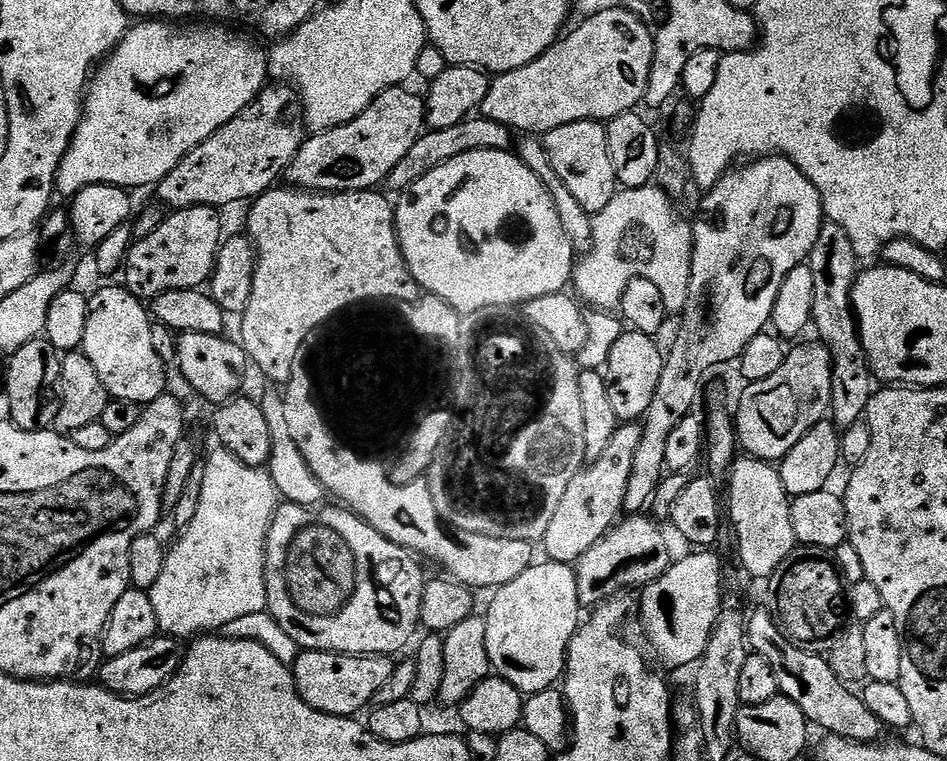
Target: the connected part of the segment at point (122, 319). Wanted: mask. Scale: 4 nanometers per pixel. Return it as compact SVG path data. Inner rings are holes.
M123 286L100 288L96 293L91 293L82 351L86 358L90 358L90 362L94 362L94 370L98 370L98 378L102 378L102 386L106 386L111 399L147 406L165 395L167 388L164 387L168 384L169 369L162 362L162 358L158 358L158 350L154 350L153 323L145 301L139 300L133 292Z

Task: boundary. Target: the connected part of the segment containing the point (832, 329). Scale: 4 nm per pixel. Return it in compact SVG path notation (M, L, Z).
M825 222L818 234L818 242L814 242L814 250L808 256L807 261L810 270L814 270L814 310L812 311L811 327L816 328L819 343L827 348L832 355L832 389L830 398L831 419L837 429L849 428L854 422L858 422L868 411L868 403L874 391L874 377L869 369L867 360L864 359L864 347L860 341L860 328L856 325L856 313L852 307L852 288L856 284L858 275L858 258L854 254L854 246L850 246L850 238L846 238L846 230L842 226Z

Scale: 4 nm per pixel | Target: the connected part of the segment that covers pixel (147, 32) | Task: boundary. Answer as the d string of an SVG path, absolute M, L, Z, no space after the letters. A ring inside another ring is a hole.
M148 18L143 22L133 23L120 39L120 45L108 53L106 59L95 69L94 75L91 77L84 98L84 112L80 116L74 138L62 158L56 175L56 192L72 198L82 189L95 184L109 184L125 190L144 188L147 184L155 186L166 178L166 174L170 174L170 170L174 170L174 166L178 166L178 162L182 162L182 158L186 158L186 154L193 152L202 141L210 138L210 134L214 134L222 126L226 126L226 122L233 120L270 80L268 52L260 49L256 44L251 44L248 40L243 40L236 32L239 31L228 26L217 26L212 22L192 22L187 26L181 26L179 23L165 22L160 18Z

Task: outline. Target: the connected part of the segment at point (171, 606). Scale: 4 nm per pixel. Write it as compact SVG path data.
M222 446L217 447L217 452L210 453L203 463L205 477L202 496L198 501L194 520L179 533L180 541L168 548L162 575L152 588L147 589L150 602L154 605L154 614L158 617L160 632L173 638L216 634L237 618L258 614L268 607L264 551L268 545L272 519L282 503L282 497L276 491L269 471L246 466L246 462L234 458L234 454L230 454Z

